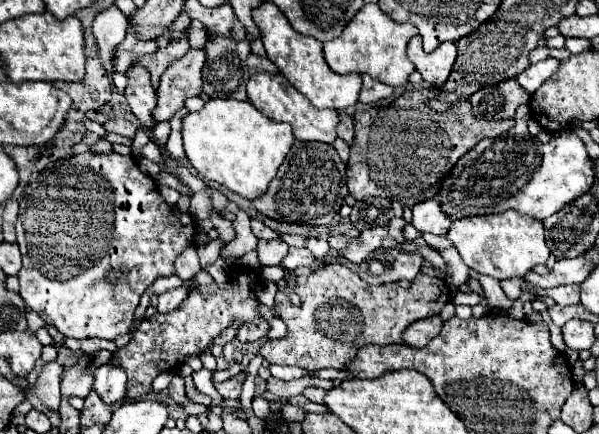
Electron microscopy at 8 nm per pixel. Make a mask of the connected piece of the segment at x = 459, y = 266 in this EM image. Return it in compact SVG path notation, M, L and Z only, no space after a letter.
M456 248L442 250L440 254L442 254L442 258L444 258L446 266L448 266L448 270L446 270L446 284L450 286L450 290L456 292L466 282L470 268L466 268L466 264L458 256L458 250Z

